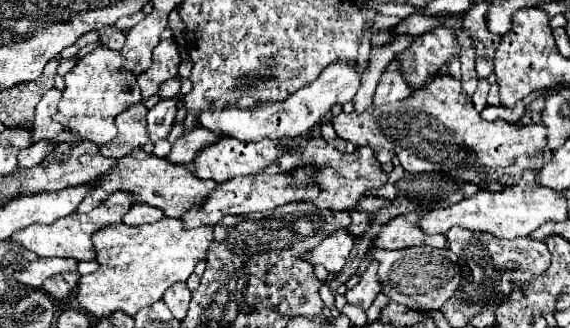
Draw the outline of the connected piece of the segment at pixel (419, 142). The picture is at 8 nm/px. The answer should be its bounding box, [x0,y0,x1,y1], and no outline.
[330,73,552,191]

